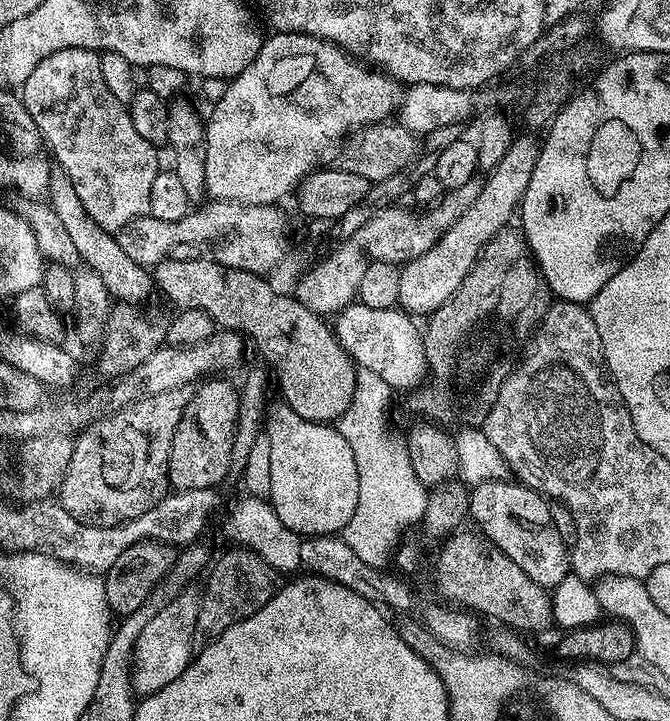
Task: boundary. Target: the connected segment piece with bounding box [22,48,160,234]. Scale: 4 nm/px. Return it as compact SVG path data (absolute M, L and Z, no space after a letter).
M71 48L58 50L58 54L50 54L50 58L42 58L42 62L34 66L34 74L30 74L22 86L22 99L45 145L50 146L52 152L56 151L54 160L60 163L57 164L59 171L74 182L74 194L78 194L82 206L86 206L86 214L90 214L98 226L115 234L130 221L148 215L150 189L160 171L159 151L134 129L125 101L110 94L106 81L102 79L99 52L92 52L88 48Z

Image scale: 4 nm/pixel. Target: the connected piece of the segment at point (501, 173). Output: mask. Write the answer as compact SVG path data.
M517 135L513 139L510 150L506 150L506 155L502 157L502 162L494 166L487 173L488 181L483 181L478 198L442 234L442 238L426 254L418 258L409 260L400 269L401 285L420 284L424 292L428 292L424 304L428 310L435 309L437 305L454 295L462 286L462 282L468 277L469 272L476 265L480 258L481 251L488 239L498 230L509 227L511 218L520 207L520 200L526 194L526 186L530 186L530 178L534 178L534 166L538 166L538 154L540 153L541 141L527 140L526 137Z

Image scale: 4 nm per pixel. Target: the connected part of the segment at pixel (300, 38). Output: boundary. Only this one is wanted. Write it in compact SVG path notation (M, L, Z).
M276 32L269 35L265 39L264 45L260 48L254 62L246 70L242 70L237 76L227 81L224 93L220 96L220 101L212 108L212 113L206 116L206 180L204 187L207 195L212 200L229 200L230 202L238 202L239 204L271 204L279 205L280 199L284 195L291 193L293 189L299 185L300 181L313 171L321 163L320 155L331 146L335 140L341 141L349 135L350 130L357 126L365 124L375 124L385 121L388 111L393 111L394 96L392 100L392 92L388 89L390 80L387 75L376 74L380 76L371 76L368 72L359 72L353 61L349 59L343 48L335 47L323 40L316 39L315 36L303 36L300 32Z

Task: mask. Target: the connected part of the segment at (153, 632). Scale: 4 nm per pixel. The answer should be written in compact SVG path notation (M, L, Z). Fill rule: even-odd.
M176 594L161 612L154 614L154 618L150 618L150 622L146 622L146 630L142 630L142 634L138 634L134 649L135 655L138 657L134 672L138 677L138 692L141 697L162 690L162 686L174 682L174 678L178 678L182 674L182 670L188 668L188 663L192 661L194 655L192 643L195 642L196 636L198 637L197 618L197 597Z

